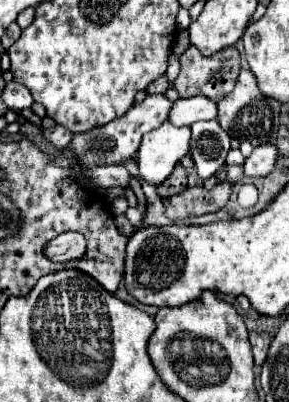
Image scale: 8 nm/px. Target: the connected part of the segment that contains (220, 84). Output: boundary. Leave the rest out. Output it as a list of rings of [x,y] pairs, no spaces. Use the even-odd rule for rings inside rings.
[[[191,46],[179,60],[181,60],[181,74],[173,86],[179,90],[181,98],[193,98],[193,96],[203,94],[211,98],[213,102],[219,102],[233,90],[237,72],[241,70],[237,48],[225,48],[217,56],[201,56],[201,52],[197,52],[197,48]]]

